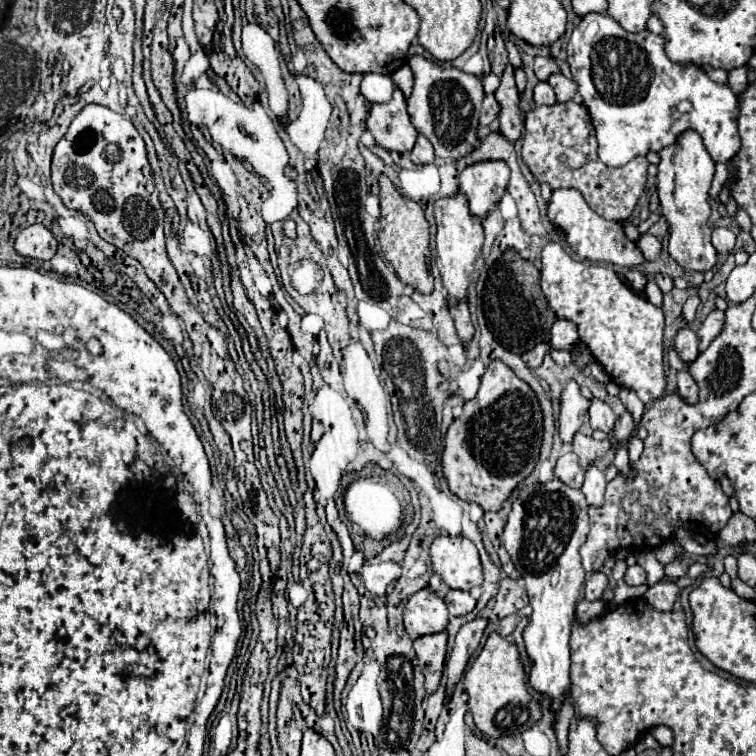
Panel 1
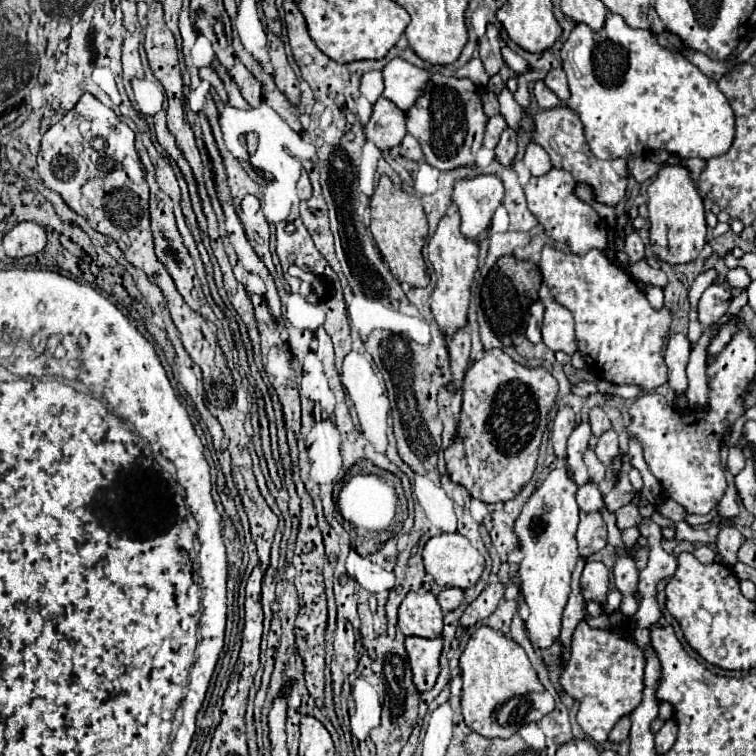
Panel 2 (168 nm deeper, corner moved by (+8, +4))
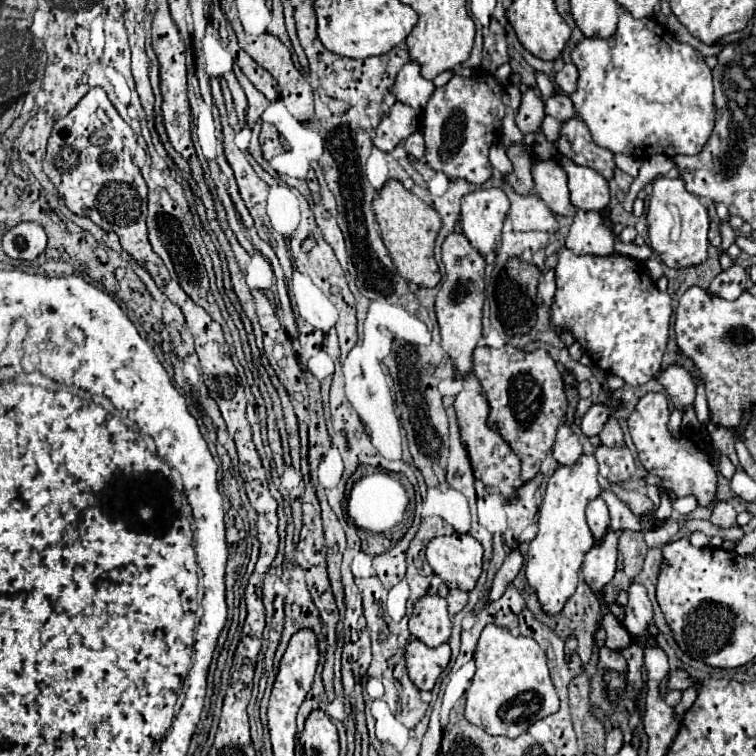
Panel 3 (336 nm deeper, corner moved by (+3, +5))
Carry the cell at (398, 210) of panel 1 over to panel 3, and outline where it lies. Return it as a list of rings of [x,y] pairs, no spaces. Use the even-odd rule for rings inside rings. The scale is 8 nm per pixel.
[[[396,179],[386,181],[386,185],[376,193],[372,209],[382,231],[382,241],[394,261],[396,271],[410,283],[436,287],[440,281],[440,273],[432,249],[442,225],[440,215],[428,203],[418,199],[412,191],[404,189],[404,185]]]

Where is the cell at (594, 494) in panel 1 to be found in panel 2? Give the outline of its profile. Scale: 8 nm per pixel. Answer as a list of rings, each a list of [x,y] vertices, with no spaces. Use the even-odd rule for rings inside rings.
[[[589,482],[585,486],[579,486],[577,490],[577,504],[581,512],[601,512],[603,508],[603,494],[599,492],[597,484]]]

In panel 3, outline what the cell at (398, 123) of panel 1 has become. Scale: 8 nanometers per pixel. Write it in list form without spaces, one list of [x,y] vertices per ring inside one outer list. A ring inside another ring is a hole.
[[[394,103],[390,113],[384,115],[380,125],[372,133],[372,143],[382,151],[392,151],[398,143],[402,143],[408,135],[420,129],[420,115],[412,107],[404,103]]]

